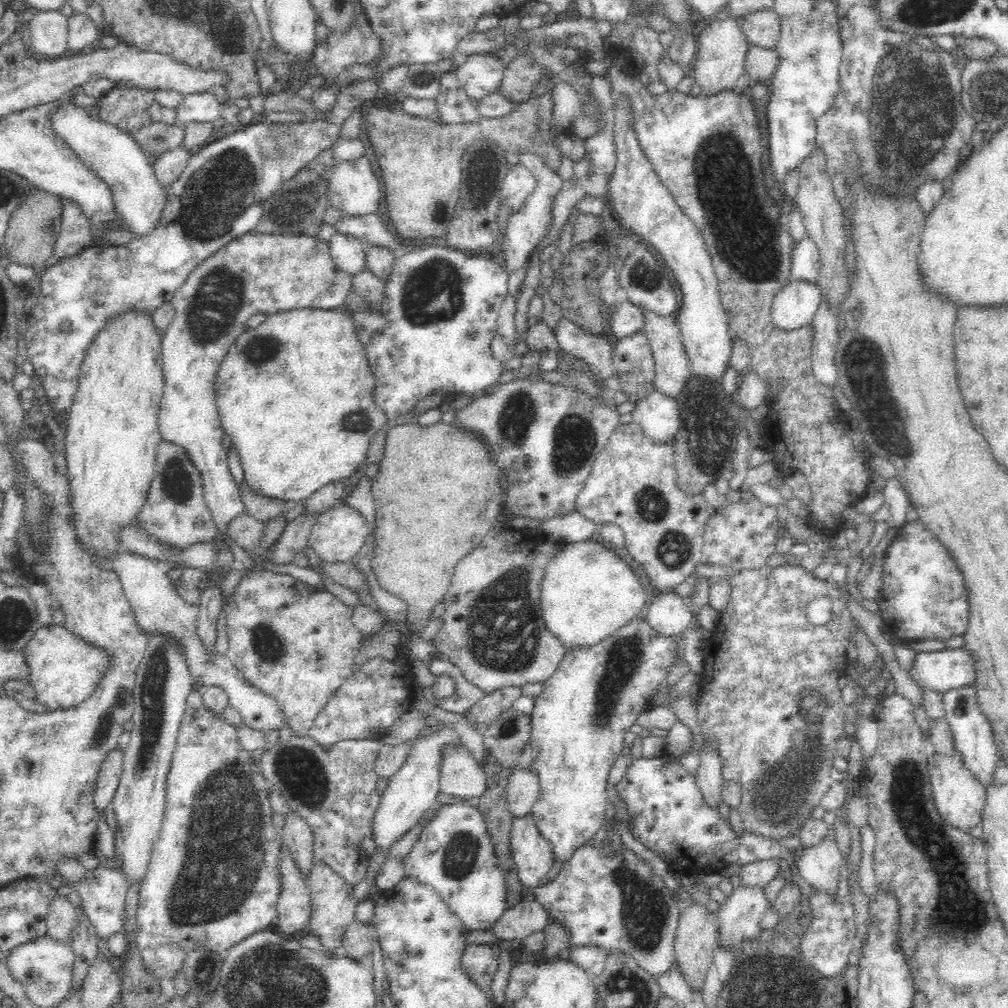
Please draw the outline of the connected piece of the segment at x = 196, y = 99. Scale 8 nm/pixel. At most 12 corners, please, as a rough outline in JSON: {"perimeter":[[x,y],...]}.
{"perimeter":[[211,92],[185,94],[176,123],[213,122],[222,102]]}

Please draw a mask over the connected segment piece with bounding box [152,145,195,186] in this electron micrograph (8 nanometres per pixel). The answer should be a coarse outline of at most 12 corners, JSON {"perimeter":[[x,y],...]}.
{"perimeter":[[180,145],[156,156],[152,166],[162,186],[182,174],[193,151]]}

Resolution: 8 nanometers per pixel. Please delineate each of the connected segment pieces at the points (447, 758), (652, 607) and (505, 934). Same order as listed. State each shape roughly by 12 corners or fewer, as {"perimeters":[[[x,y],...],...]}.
{"perimeters":[[[462,744],[444,752],[441,793],[475,802],[487,774]],[[676,592],[650,598],[648,624],[664,636],[681,636],[694,613]],[[530,895],[507,908],[492,934],[520,943],[544,929],[550,911]]]}

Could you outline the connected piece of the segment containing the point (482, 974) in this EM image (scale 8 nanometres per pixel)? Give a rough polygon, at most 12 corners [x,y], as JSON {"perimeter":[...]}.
{"perimeter":[[468,944],[460,955],[463,973],[482,992],[498,967],[494,945]]}

